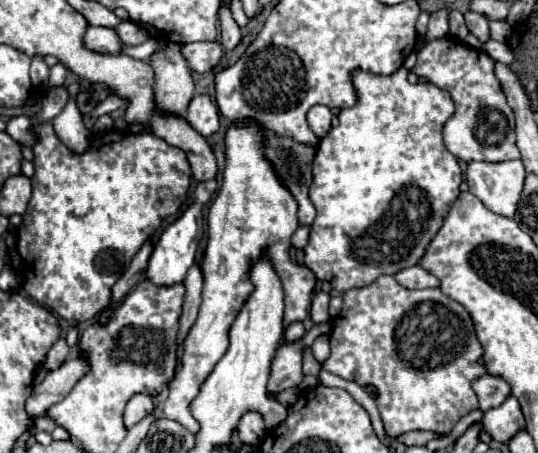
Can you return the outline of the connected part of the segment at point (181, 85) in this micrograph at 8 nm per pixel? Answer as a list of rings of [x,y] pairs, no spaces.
[[[167,44],[167,48],[155,50],[149,64],[155,70],[153,90],[157,108],[185,116],[185,110],[195,94],[195,82],[191,68],[181,54],[181,44]]]

